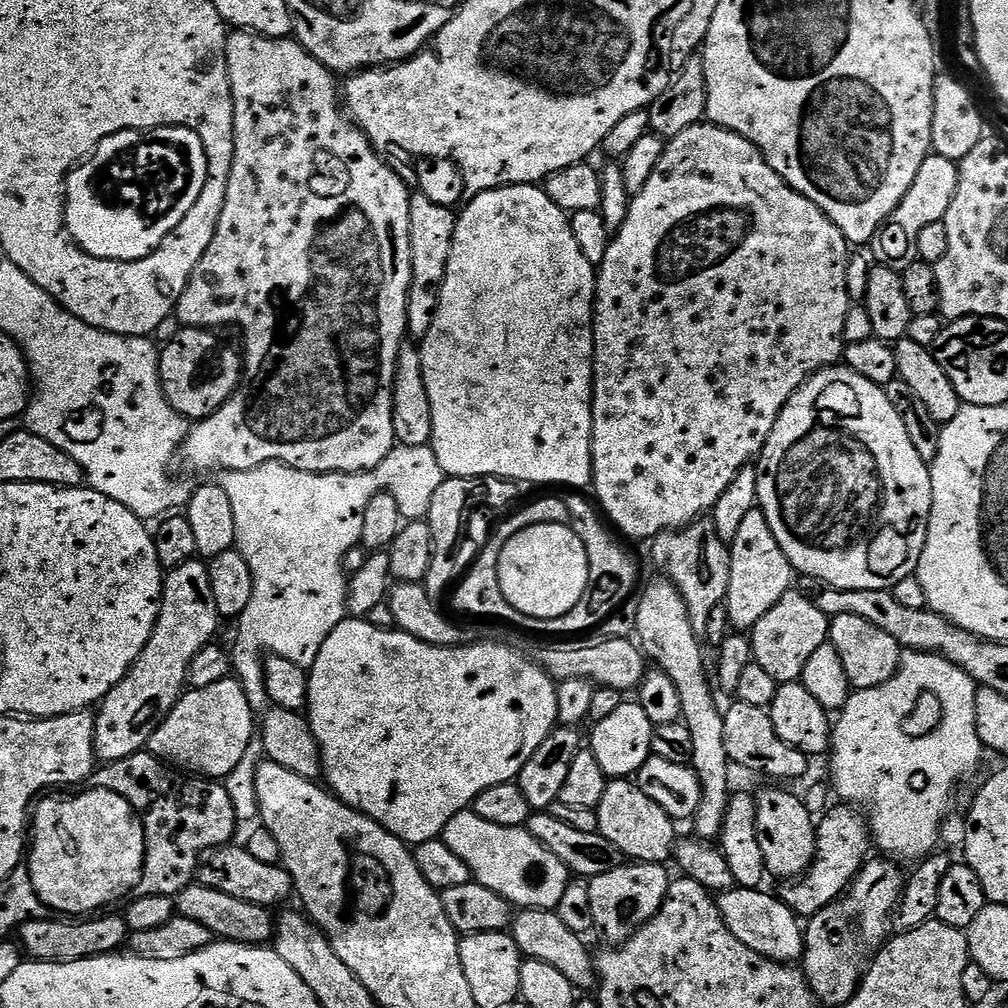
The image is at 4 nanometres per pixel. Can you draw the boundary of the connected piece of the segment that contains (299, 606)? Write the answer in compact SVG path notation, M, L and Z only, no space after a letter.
M397 444L378 467L368 472L307 472L272 460L249 472L219 473L218 482L222 490L226 490L230 506L234 506L235 551L246 558L246 566L250 566L254 574L254 594L250 594L250 602L238 618L240 629L236 632L236 645L230 648L234 676L247 693L263 693L266 654L310 666L314 658L318 658L318 650L322 650L322 642L330 638L334 626L346 619L349 577L346 572L344 576L344 559L352 547L360 544L362 517L370 498L379 492L389 492L394 502L398 502L398 510L405 521L422 520L427 517L430 501L445 478L434 450L426 444Z

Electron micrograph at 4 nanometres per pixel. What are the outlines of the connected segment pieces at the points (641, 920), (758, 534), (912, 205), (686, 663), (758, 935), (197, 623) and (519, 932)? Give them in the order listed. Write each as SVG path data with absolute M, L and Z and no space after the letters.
M624 862L606 874L588 880L590 906L594 909L595 931L601 932L612 946L625 944L638 929L650 923L662 906L670 883L669 869L663 864Z
M754 507L746 514L738 529L737 537L730 544L730 586L728 587L728 622L733 629L751 630L793 587L794 569L786 558L766 514Z
M935 154L928 155L918 170L918 178L914 178L914 186L906 190L906 198L902 198L902 202L896 207L891 218L885 222L871 245L870 252L873 252L871 255L875 263L886 268L903 270L915 260L919 260L918 234L922 234L924 227L943 220L946 210L950 210L950 202L954 202L959 181L960 169L957 161Z
M659 579L645 590L644 597L636 608L636 632L640 635L638 644L645 657L655 667L670 674L678 694L682 694L682 714L684 715L682 723L689 728L693 742L693 758L690 767L696 772L701 784L701 802L698 803L690 824L696 827L694 832L697 837L712 842L719 837L722 830L730 795L730 787L728 788L730 761L726 754L724 712L716 705L717 693L710 679L710 668L709 665L708 668L704 665L704 654L700 650L702 640L690 622L686 602L671 580Z
M735 886L715 897L720 917L726 922L730 934L750 946L754 954L762 954L779 964L792 964L799 961L804 954L804 928L801 917L786 906L779 895L764 892L760 888L741 888Z
M190 559L165 575L164 592L160 595L160 613L150 642L146 642L142 654L138 654L134 666L125 674L122 682L118 682L118 686L110 690L107 698L100 701L98 711L95 713L96 755L101 761L121 760L135 752L143 752L149 747L151 736L162 726L164 719L174 710L175 704L186 691L188 667L190 662L194 662L194 654L198 654L198 650L202 650L217 639L216 627L220 623L222 617L214 606L214 590L210 590L208 564L203 559Z
M525 908L512 917L510 934L518 946L521 957L538 962L547 962L559 970L565 978L570 978L577 990L591 989L594 984L594 956L588 953L585 941L574 930L569 930L555 910L547 908Z

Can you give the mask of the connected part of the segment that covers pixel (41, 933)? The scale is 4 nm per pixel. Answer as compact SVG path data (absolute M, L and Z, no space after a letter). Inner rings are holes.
M96 914L91 918L43 918L28 920L18 929L18 944L31 959L46 962L78 962L91 956L106 956L125 947L130 935L128 923L123 915L104 916Z

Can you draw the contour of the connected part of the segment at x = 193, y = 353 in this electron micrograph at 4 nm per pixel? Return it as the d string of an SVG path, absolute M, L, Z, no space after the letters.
M184 326L180 333L176 334L172 341L165 343L159 349L160 354L160 385L164 388L166 398L178 414L182 414L189 422L205 420L210 414L214 414L223 404L229 400L244 375L244 357L236 352L223 340L223 335L207 328L190 328Z

